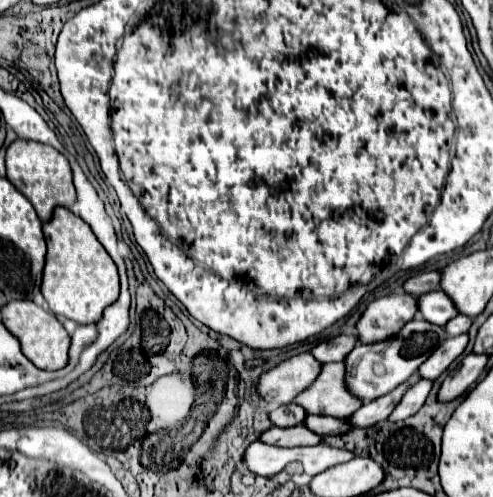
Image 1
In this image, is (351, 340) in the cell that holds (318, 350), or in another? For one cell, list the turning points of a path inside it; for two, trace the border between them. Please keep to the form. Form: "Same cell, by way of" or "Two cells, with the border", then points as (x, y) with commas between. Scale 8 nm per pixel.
Same cell, by way of (334, 351)

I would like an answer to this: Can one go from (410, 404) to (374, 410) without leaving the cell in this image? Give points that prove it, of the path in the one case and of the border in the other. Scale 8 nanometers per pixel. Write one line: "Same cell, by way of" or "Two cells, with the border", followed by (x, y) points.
Two cells, with the border (387, 420), (387, 417), (389, 417), (389, 415), (395, 410), (395, 407), (400, 403), (400, 400), (403, 398), (403, 395), (406, 394), (409, 383)

